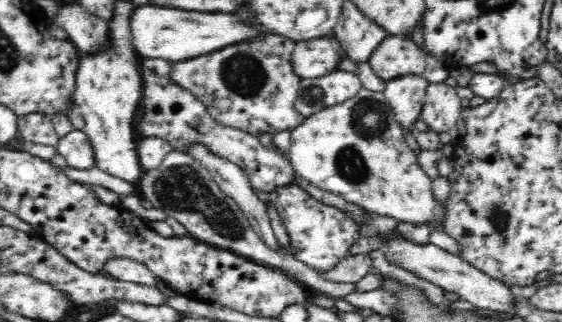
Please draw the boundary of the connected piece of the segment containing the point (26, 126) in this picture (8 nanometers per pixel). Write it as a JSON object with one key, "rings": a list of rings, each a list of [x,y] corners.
{"rings":[[[34,112],[18,118],[18,130],[25,141],[45,146],[57,146],[59,137],[55,132],[51,115]]]}

